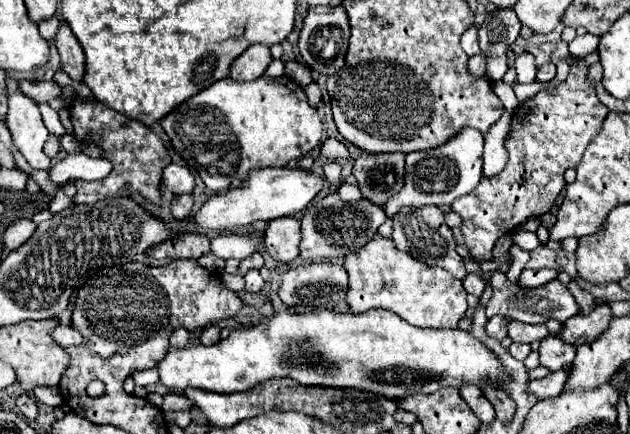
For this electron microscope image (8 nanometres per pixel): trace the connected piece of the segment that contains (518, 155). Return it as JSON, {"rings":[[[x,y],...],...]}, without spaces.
{"rings":[[[579,62],[579,64],[571,66],[565,82],[561,82],[555,88],[541,90],[533,98],[521,102],[519,108],[513,112],[511,130],[505,140],[505,148],[509,152],[509,162],[503,168],[503,172],[493,178],[481,178],[481,184],[477,184],[477,188],[473,192],[469,192],[469,196],[461,196],[451,204],[451,208],[461,216],[463,240],[473,258],[491,260],[493,246],[497,244],[499,238],[513,234],[527,218],[543,216],[545,212],[549,212],[553,208],[559,192],[565,188],[565,178],[563,178],[565,170],[575,168],[579,164],[587,144],[601,130],[603,120],[609,114],[609,110],[597,100],[595,86],[589,84],[587,74],[589,74],[589,64]]]}

